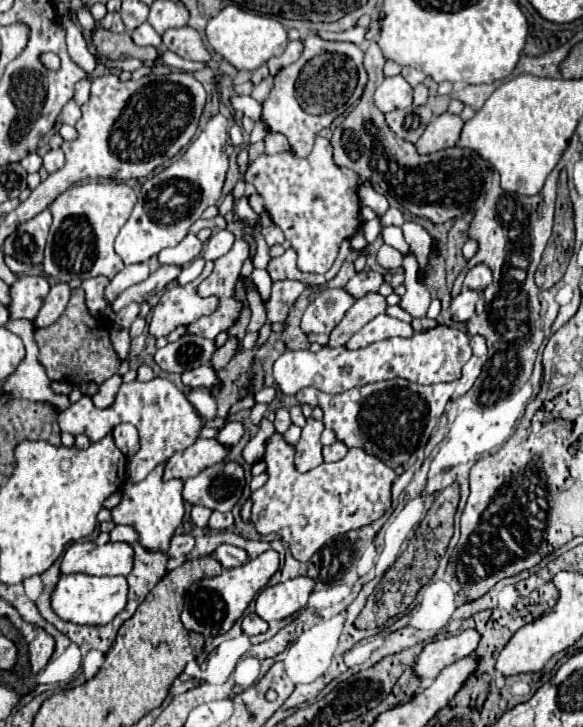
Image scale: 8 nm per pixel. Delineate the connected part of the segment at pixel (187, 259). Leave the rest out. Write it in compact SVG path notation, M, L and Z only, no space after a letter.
M187 235L179 245L171 247L171 249L163 249L157 259L161 265L177 265L183 267L187 263L191 263L193 259L199 257L203 243L197 239L197 235Z

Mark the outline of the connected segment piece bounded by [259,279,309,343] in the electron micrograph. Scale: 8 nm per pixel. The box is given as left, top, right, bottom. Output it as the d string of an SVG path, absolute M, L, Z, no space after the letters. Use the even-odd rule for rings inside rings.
M273 281L271 297L267 299L267 323L259 329L259 343L263 343L271 335L273 321L285 321L295 299L307 289L309 285L303 281Z

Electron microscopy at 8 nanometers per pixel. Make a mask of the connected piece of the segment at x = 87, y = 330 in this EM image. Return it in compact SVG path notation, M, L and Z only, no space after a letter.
M73 289L71 299L63 315L47 329L35 331L35 343L39 347L39 363L45 367L45 373L53 381L65 381L79 385L83 381L103 383L119 369L119 359L113 351L109 339L109 321L95 319L85 307L83 289Z

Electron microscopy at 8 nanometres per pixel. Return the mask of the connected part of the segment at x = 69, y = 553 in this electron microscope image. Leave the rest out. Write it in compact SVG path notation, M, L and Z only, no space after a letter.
M93 541L71 543L61 559L61 573L127 575L131 571L131 547L127 543L97 545Z

